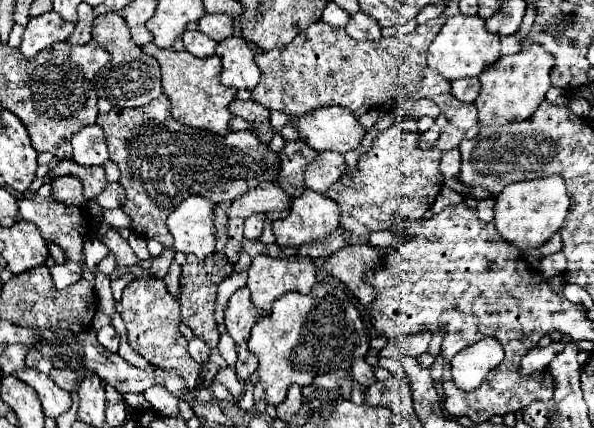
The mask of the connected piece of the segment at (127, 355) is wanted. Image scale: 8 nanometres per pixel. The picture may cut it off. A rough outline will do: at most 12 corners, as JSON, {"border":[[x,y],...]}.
{"border":[[125,338],[117,354],[137,368],[151,370],[151,364],[143,360]]}

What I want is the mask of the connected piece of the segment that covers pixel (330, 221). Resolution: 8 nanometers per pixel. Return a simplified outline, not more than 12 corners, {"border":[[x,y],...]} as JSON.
{"border":[[305,188],[273,222],[279,246],[301,246],[339,226],[337,204]]}

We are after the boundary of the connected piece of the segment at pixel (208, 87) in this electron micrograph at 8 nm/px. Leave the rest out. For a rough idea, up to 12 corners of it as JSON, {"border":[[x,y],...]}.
{"border":[[141,48],[161,66],[171,116],[227,134],[237,90],[219,56]]}

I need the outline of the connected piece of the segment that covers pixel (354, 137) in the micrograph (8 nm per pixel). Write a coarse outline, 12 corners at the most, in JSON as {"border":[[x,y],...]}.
{"border":[[343,106],[293,116],[315,152],[355,150],[365,136]]}

